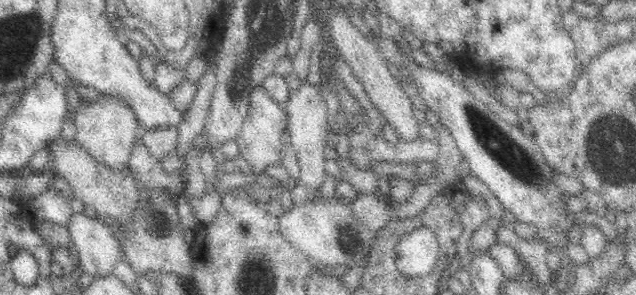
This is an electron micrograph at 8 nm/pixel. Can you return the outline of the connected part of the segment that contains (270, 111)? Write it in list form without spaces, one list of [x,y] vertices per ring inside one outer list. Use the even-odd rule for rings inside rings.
[[[262,85],[254,88],[249,97],[249,108],[242,129],[234,139],[240,157],[247,164],[247,169],[254,175],[264,174],[281,163],[281,135],[286,125],[287,115],[284,106],[274,102]]]

